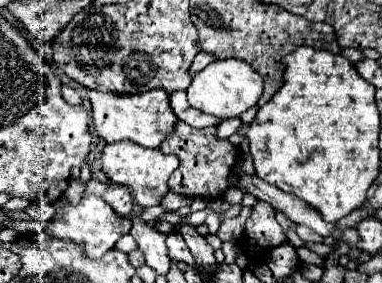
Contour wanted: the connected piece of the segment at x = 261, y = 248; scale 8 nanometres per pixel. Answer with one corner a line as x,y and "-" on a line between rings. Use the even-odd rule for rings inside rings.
258,201
252,207
252,215
246,221
246,237
248,241
244,249
248,249
252,257
262,255
286,241
286,235
276,221
276,209
272,205

